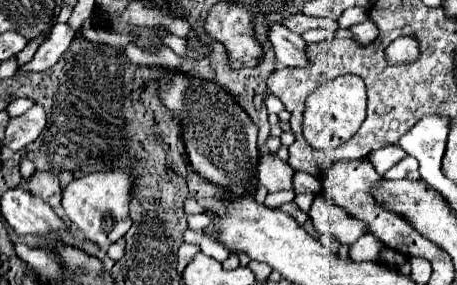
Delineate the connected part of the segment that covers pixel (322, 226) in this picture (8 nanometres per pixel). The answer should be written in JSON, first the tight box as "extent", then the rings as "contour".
{"extent":[309,195,363,245],"contour":[[[315,195],[309,217],[319,233],[335,237],[341,245],[351,245],[363,235],[363,223],[351,219],[339,205],[333,203],[333,199],[327,199],[327,195]]]}

